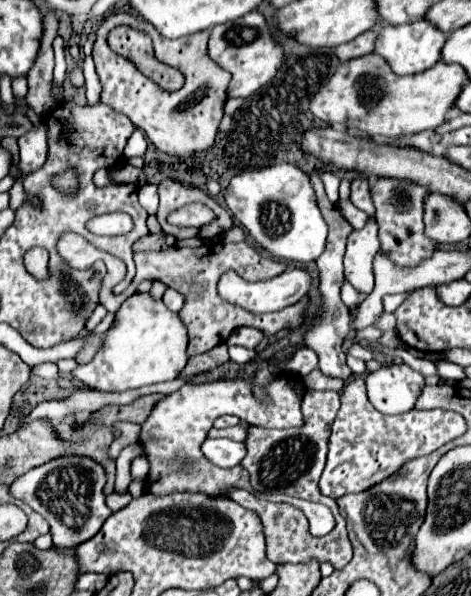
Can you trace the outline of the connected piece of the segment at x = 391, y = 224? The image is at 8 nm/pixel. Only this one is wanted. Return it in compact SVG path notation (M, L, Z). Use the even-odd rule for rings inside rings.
M378 177L370 185L370 195L376 207L376 223L378 223L378 237L382 243L382 251L388 253L390 261L398 267L416 267L424 259L432 257L436 251L436 241L428 239L424 233L424 199L428 195L428 187L418 185L408 179L392 179L392 177Z

